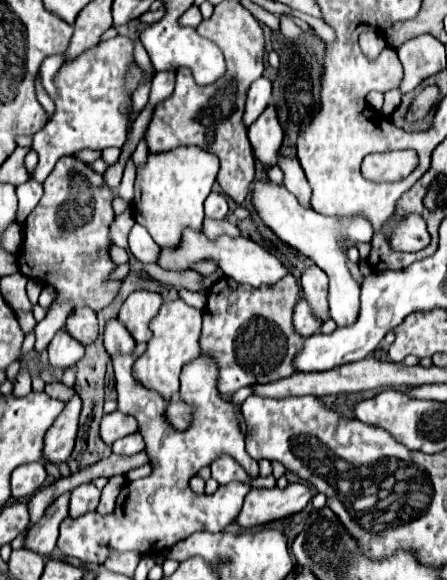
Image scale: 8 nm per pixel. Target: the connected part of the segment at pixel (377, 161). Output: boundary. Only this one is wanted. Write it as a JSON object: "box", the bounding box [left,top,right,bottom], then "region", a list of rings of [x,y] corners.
{"box":[362,150,418,182],"region":[[[414,150],[368,154],[362,160],[362,176],[374,182],[392,182],[406,178],[418,164]]]}

